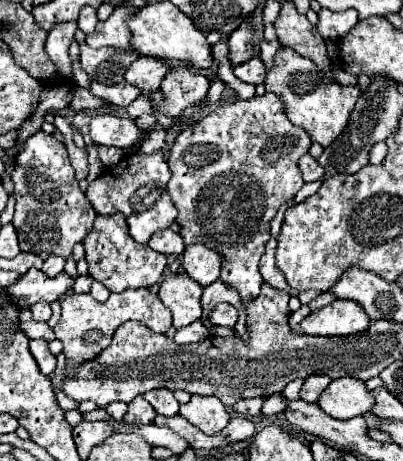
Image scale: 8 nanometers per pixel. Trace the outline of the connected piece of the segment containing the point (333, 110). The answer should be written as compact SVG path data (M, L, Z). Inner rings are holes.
M280 48L276 58L274 58L274 68L266 76L266 92L274 92L282 104L284 104L284 114L294 126L300 126L308 132L312 142L322 144L324 148L334 142L342 130L348 124L350 112L354 110L358 98L360 98L360 88L358 86L340 86L332 82L326 74L320 76L320 70L316 64L300 54L296 54L290 48Z

